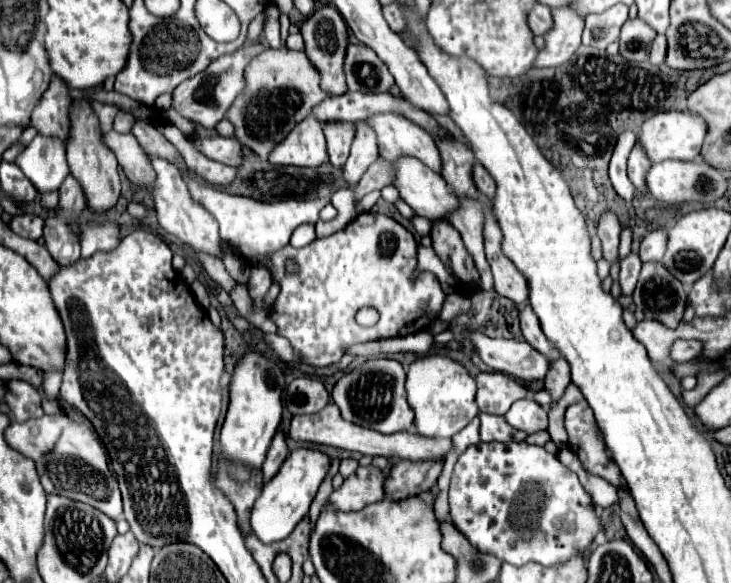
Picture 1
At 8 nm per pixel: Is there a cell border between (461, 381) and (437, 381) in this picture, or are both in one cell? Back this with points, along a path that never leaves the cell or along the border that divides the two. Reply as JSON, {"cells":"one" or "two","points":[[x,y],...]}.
{"cells":"one","points":[[439,391]]}

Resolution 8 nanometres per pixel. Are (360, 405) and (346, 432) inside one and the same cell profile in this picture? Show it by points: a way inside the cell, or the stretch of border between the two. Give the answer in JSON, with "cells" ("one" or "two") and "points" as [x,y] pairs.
{"cells":"two","points":[[331,402],[334,402],[339,407],[341,416],[346,421],[355,423],[360,427],[373,429],[385,434],[412,429]]}

